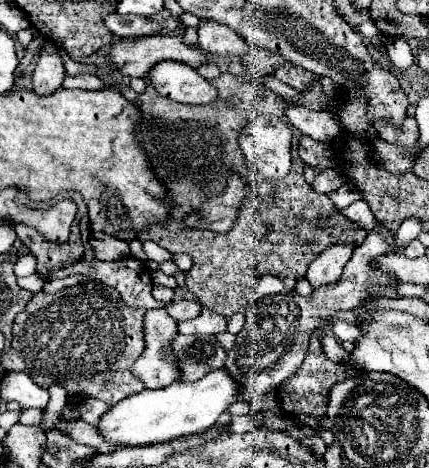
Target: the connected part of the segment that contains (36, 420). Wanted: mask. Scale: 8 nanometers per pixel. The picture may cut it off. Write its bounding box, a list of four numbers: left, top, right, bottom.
[19,410,43,426]

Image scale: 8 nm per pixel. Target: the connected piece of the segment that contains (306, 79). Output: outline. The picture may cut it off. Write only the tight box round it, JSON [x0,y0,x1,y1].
[275,62,319,92]

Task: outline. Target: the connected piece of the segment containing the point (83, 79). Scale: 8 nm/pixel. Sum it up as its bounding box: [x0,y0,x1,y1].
[63,74,105,90]

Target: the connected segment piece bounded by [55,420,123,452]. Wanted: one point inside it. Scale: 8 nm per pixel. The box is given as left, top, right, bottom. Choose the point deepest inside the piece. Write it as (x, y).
(82, 432)

